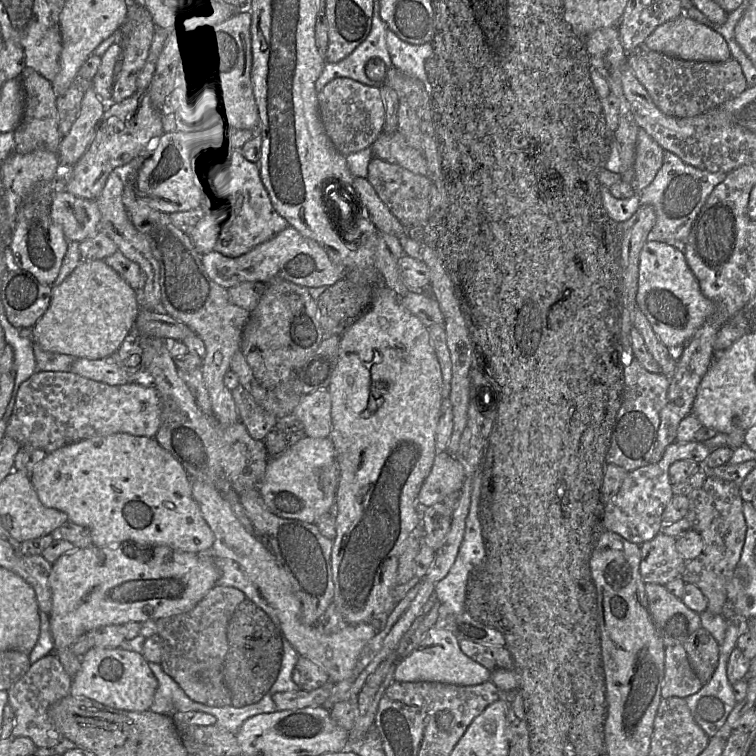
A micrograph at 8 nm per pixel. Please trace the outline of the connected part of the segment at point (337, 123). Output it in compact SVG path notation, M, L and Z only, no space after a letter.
M335 78L318 93L320 118L334 147L344 156L371 148L384 131L386 111L379 86Z

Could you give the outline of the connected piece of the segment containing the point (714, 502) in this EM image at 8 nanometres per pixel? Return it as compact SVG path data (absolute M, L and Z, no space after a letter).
M708 476L704 484L693 490L688 497L689 509L686 519L692 530L703 538L704 549L697 558L686 561L681 577L685 583L694 584L703 592L710 613L723 615L728 603L727 584L740 564L747 531L740 485Z

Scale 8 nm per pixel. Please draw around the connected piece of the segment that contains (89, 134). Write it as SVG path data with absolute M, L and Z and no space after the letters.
M94 87L89 88L77 119L61 140L58 154L62 165L72 167L80 160L93 140L106 108L107 103L100 99Z

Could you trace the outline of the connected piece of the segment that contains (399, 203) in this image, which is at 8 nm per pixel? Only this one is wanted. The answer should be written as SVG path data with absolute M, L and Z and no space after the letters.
M374 156L369 162L367 180L405 228L425 226L428 222L431 204L431 180L428 175L415 174Z

